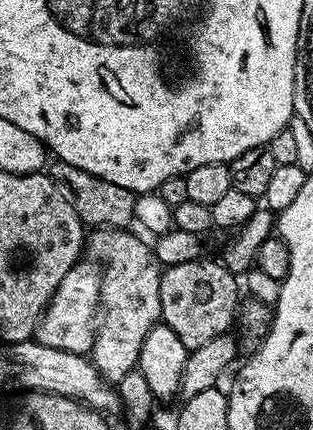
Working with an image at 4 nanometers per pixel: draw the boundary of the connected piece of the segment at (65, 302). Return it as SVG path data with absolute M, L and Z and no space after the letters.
M90 261L79 262L72 269L68 269L64 281L60 281L52 301L47 305L42 322L38 324L37 342L77 355L93 352L94 332L100 319L101 302L102 277L99 268Z

